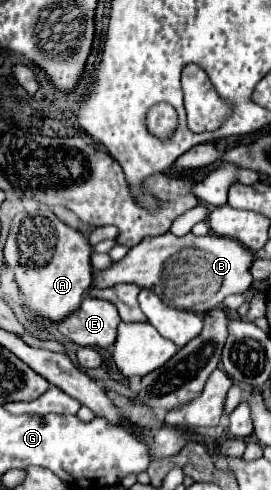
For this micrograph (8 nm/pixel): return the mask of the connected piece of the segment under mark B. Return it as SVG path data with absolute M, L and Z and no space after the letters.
M167 232L155 238L145 238L141 244L133 246L127 258L113 264L111 270L103 270L97 274L95 286L107 288L119 282L131 282L139 288L157 290L157 294L163 296L163 302L171 306L191 312L207 312L211 308L217 308L227 296L247 292L253 282L253 260L255 254L233 238L223 238L215 234L187 234L177 238Z

